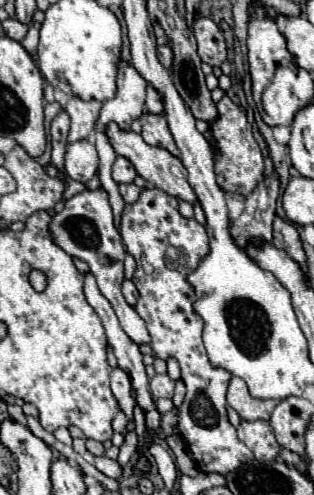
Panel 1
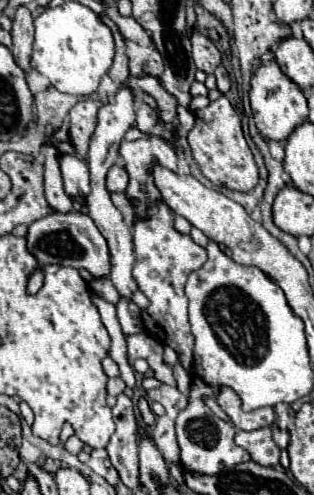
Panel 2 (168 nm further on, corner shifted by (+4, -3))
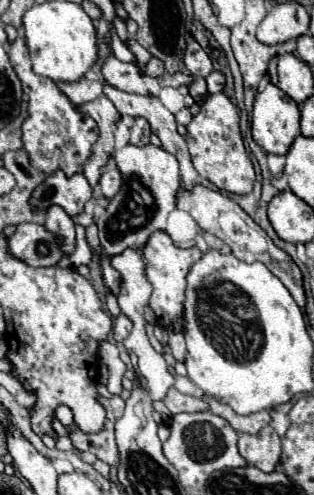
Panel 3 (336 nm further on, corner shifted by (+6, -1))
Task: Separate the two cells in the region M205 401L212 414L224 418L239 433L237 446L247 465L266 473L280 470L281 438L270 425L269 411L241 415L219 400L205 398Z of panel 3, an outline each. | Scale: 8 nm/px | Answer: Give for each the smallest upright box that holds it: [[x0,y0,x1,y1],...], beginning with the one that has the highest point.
[[205,398,271,434],[237,425,281,473]]

